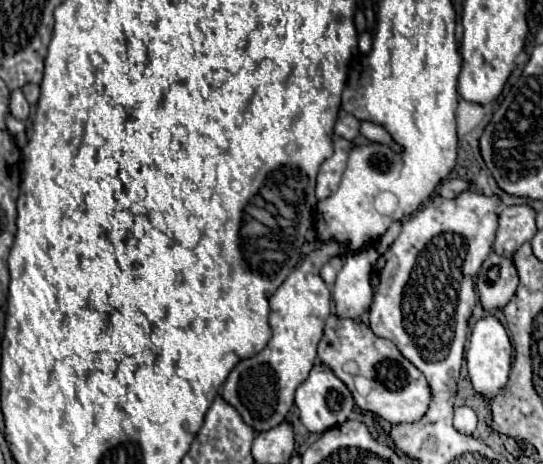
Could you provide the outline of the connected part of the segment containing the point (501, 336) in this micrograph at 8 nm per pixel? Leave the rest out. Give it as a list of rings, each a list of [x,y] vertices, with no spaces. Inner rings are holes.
[[[485,316],[473,326],[471,338],[469,338],[469,348],[467,348],[467,368],[469,368],[469,378],[473,384],[473,392],[479,394],[483,400],[489,404],[507,388],[509,374],[511,374],[511,342],[509,336],[503,328],[503,324],[495,316]]]

